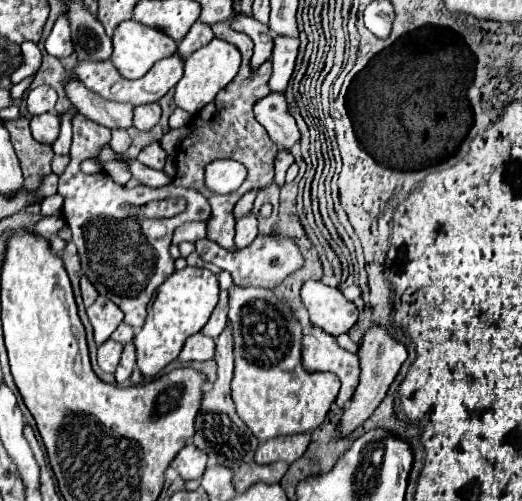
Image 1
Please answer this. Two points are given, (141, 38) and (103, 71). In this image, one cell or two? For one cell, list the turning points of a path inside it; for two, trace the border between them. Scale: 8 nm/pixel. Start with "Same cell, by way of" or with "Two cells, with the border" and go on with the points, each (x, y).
Two cells, with the border (110, 59), (113, 66), (119, 71), (119, 74), (128, 79), (137, 79)

